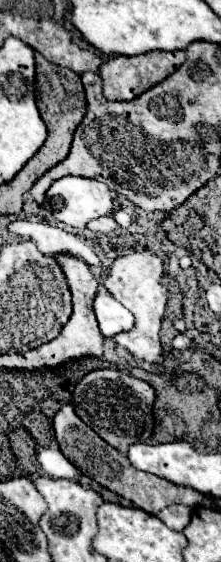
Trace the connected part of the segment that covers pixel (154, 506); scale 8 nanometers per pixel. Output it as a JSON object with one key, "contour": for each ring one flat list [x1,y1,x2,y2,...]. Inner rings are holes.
{"contour":[[67,404,65,408,61,408,55,414,53,428,55,428,55,438,59,442,59,448,71,464,75,464,85,476,93,478,101,486,123,496,125,500,133,502,137,508,143,508,149,514,157,514,159,510,163,510,165,506,171,506,171,504,183,504,183,506,195,508,205,498,205,494,201,494,193,488,177,486,165,478,157,478,155,474,133,468,125,454,117,452,113,446,109,446,105,440,101,440,87,424,81,422,81,418,73,412,71,404]]}

